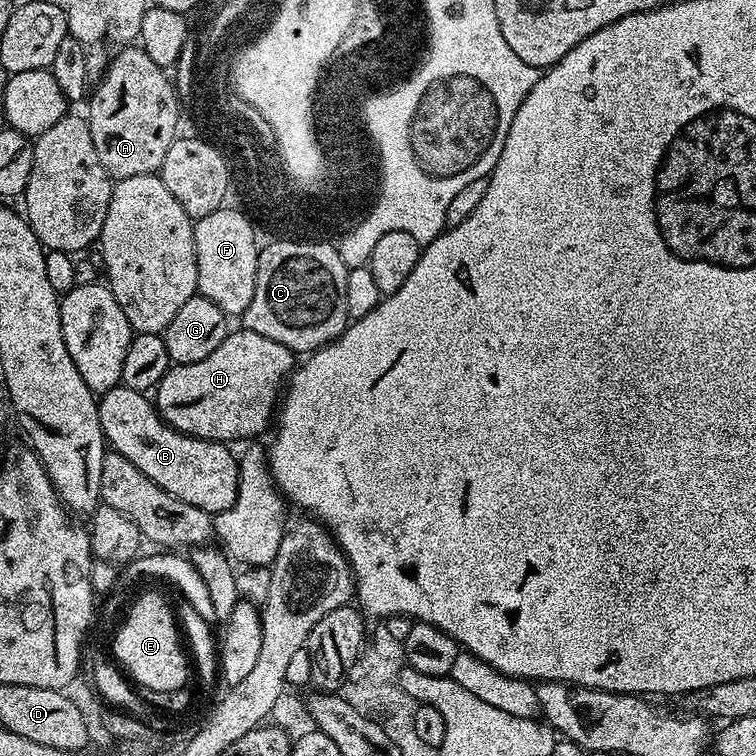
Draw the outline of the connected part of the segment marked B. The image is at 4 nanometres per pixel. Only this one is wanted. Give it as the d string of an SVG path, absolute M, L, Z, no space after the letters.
M117 386L99 397L100 421L104 431L107 447L116 451L124 458L130 458L150 482L154 482L166 494L186 502L190 506L198 506L198 510L206 510L213 514L222 510L230 510L234 506L234 498L238 494L240 482L240 466L237 453L231 452L227 443L218 440L203 440L197 436L188 436L184 432L174 430L160 417L156 405L145 393Z

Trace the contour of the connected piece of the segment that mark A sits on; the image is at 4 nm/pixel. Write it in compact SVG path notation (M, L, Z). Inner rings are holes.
M139 46L121 47L108 61L104 75L91 89L87 104L86 119L90 126L90 138L94 138L94 150L98 150L98 162L102 162L113 181L159 173L166 150L170 150L178 138L176 127L180 124L180 116L182 118L182 105L173 77L159 68L148 52Z

